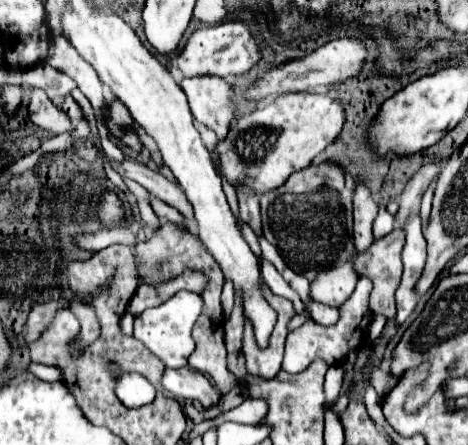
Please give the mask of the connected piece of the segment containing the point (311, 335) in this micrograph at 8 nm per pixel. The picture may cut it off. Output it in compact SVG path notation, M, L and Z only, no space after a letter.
M361 277L357 281L357 287L353 295L341 305L341 319L337 325L331 327L321 327L315 321L303 323L299 329L291 331L287 335L285 343L285 359L281 369L287 373L301 373L305 371L313 359L325 359L327 365L339 365L343 357L351 351L357 349L365 339L367 339L367 325L371 321L371 309L369 309L369 293L371 293L371 281Z

